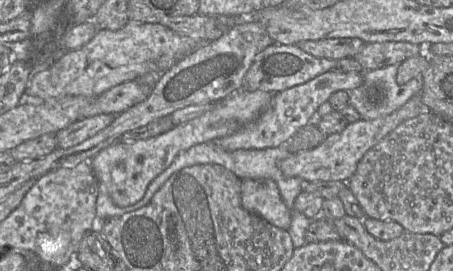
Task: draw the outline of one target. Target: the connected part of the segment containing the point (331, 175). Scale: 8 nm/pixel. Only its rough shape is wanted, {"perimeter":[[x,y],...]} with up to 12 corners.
{"perimeter":[[420,94],[391,114],[359,119],[279,163],[305,183],[343,181],[403,121],[427,111]]}

